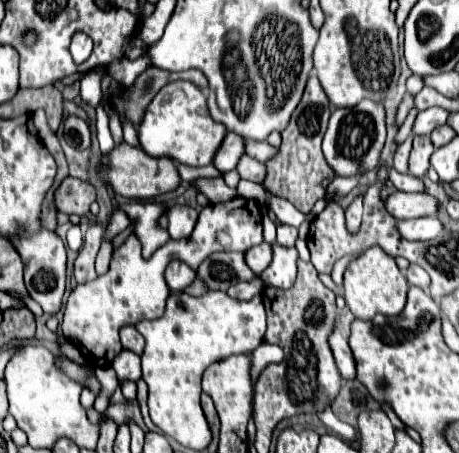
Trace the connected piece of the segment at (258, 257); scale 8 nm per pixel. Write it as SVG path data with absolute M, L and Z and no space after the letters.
M262 242L260 246L250 248L248 252L244 252L244 260L246 260L248 268L250 268L254 274L262 274L262 270L264 270L264 268L270 264L270 260L272 260L270 244Z

